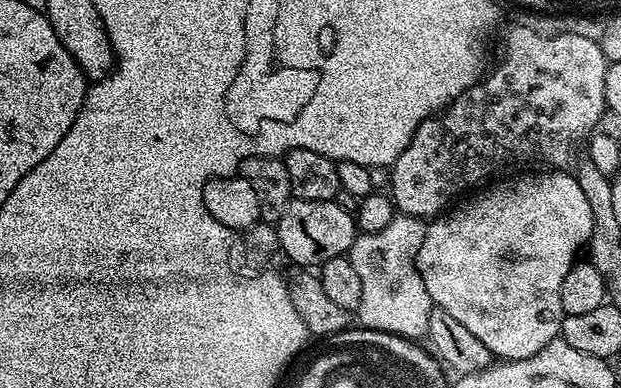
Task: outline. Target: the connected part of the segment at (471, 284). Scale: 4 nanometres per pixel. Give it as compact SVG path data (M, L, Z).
M538 169L535 172L535 175L518 175L515 179L502 179L499 183L491 182L474 193L479 195L471 194L469 196L471 199L463 207L455 206L445 217L435 218L427 226L424 241L420 245L418 256L414 259L424 281L424 289L428 289L431 304L434 307L442 307L453 319L460 321L460 325L464 325L464 329L468 329L472 337L479 339L493 356L502 361L532 357L540 353L540 349L544 349L548 341L559 338L564 314L560 301L560 285L564 285L564 277L568 277L568 273L574 268L579 258L578 250L581 247L583 250L592 237L592 205L588 205L584 189L580 189L577 178L571 172L569 175L569 170L566 169Z

